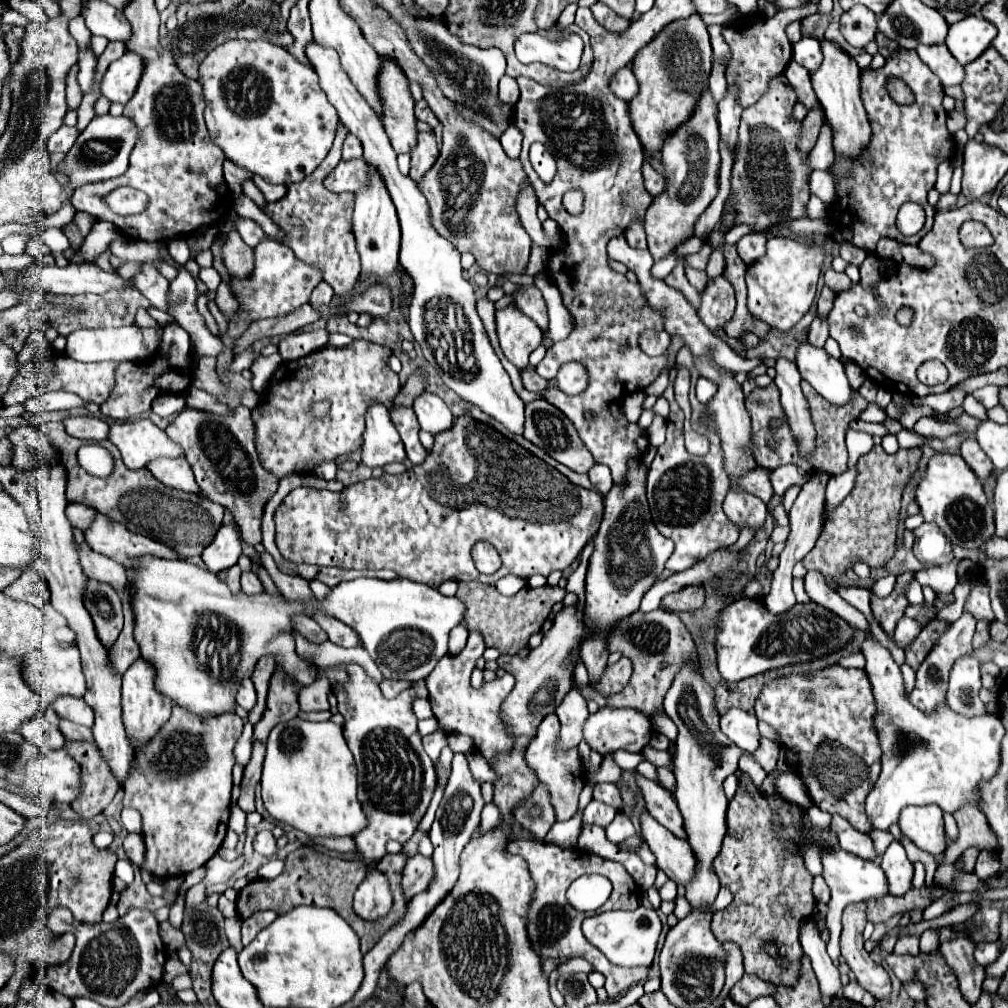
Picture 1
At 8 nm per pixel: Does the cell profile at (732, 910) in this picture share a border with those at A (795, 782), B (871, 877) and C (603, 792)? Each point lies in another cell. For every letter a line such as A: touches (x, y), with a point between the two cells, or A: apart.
A: touches (787, 801)
B: touches (829, 846)
C: apart

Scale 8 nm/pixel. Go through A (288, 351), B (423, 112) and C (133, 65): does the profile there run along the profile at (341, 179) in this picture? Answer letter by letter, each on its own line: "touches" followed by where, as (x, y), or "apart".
A: apart
B: apart
C: apart

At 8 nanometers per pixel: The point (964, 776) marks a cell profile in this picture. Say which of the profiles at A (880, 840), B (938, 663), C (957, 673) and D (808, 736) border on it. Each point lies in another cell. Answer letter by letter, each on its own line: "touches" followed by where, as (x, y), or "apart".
A: touches (879, 830)
B: touches (924, 710)
C: touches (962, 712)
D: touches (878, 747)

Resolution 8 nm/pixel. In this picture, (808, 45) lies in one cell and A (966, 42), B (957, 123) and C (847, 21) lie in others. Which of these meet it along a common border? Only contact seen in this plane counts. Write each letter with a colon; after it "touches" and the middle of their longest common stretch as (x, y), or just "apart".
A: apart
B: apart
C: apart

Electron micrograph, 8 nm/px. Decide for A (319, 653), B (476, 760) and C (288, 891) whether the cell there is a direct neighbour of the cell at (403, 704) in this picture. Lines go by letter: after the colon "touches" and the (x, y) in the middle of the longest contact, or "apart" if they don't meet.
A: touches (361, 666)
B: apart
C: touches (361, 882)

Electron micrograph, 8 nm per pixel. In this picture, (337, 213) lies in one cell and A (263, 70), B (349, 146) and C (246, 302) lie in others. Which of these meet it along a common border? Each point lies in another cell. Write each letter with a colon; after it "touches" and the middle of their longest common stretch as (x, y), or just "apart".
A: touches (320, 162)
B: touches (342, 146)
C: touches (303, 260)

